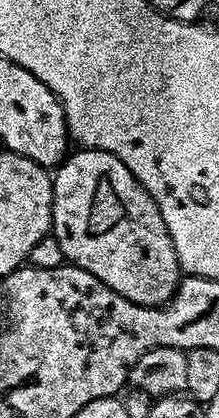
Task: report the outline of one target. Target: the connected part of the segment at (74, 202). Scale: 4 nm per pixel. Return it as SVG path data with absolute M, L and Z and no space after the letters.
M81 148L66 155L52 173L53 178L53 226L51 234L59 242L59 250L63 250L66 261L76 268L87 270L99 278L115 294L123 294L136 304L157 306L165 304L172 298L177 285L183 279L181 264L177 261L175 246L171 242L171 234L167 234L167 226L159 214L159 206L143 190L131 170L115 158L115 154L107 154L98 148Z

